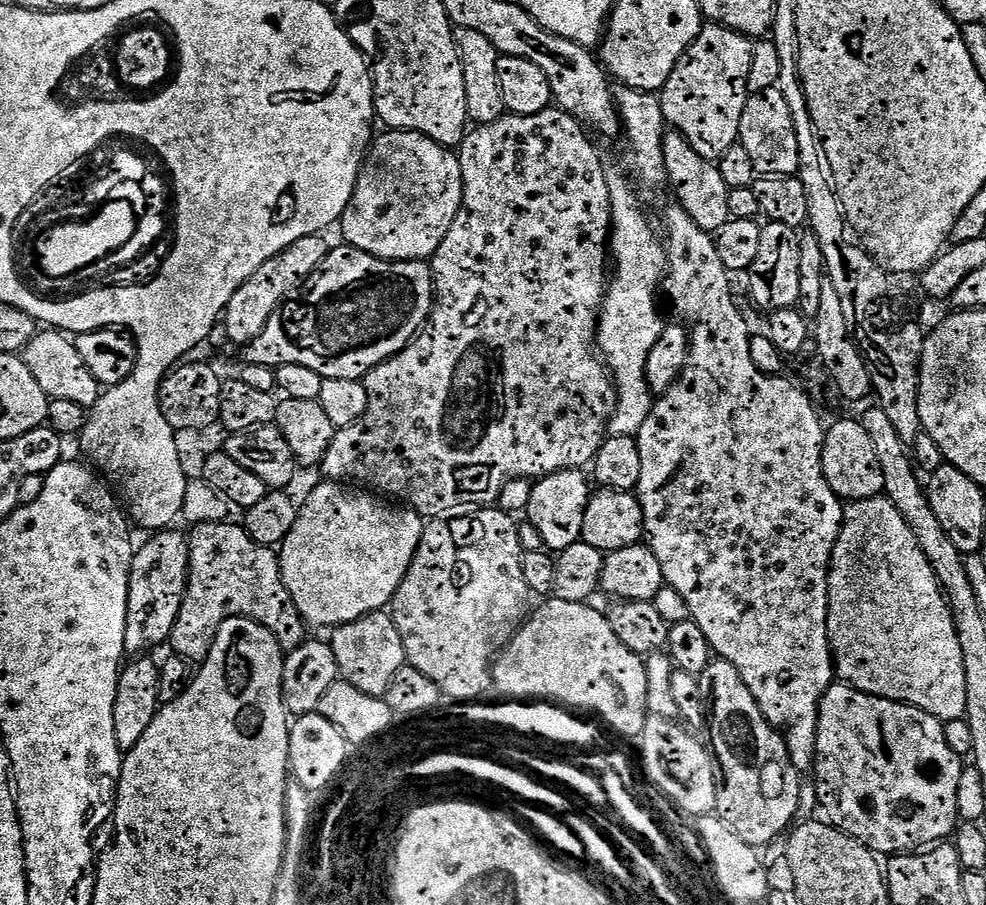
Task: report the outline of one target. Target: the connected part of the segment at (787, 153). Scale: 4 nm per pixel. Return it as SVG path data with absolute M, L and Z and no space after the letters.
M779 86L749 95L746 106L742 110L738 142L750 154L753 170L761 177L787 178L799 173L798 134L794 130L794 118L790 114L790 106L786 103L786 98Z

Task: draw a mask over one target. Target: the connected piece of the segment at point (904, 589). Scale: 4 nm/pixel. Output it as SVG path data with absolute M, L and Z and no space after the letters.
M887 498L857 500L845 507L844 527L841 528L840 537L836 540L836 549L832 551L832 562L828 570L828 638L834 657L834 672L843 683L852 685L859 692L881 696L883 700L897 700L899 704L912 704L941 722L965 719L966 670L962 662L960 635L956 633L956 621L952 618L952 609L941 589L940 581L936 579L936 572L930 566L926 554L918 546L906 518L898 514L896 507Z

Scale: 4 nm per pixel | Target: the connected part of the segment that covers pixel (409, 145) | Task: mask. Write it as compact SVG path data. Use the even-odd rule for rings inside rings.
M384 130L381 136L379 133L373 139L365 155L356 179L356 189L338 221L338 228L344 231L343 243L368 252L380 260L427 261L436 255L438 246L446 238L463 201L464 183L460 158L453 149L444 147L437 140L431 140L420 132Z

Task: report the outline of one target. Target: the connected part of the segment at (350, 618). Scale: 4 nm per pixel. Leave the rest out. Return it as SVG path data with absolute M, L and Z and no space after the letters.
M340 482L323 483L309 494L308 501L299 509L290 534L279 549L278 563L281 572L290 577L293 589L304 588L302 616L305 621L347 626L391 605L398 586L406 578L408 567L416 557L425 521L419 512L413 512L407 506L393 506L379 495L356 491Z

